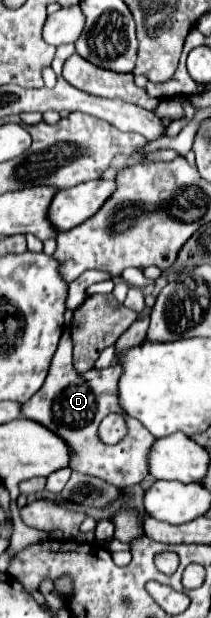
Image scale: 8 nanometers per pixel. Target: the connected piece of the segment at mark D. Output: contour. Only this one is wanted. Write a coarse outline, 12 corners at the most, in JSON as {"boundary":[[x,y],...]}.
{"boundary":[[65,329],[43,387],[21,405],[71,449],[71,469],[127,489],[155,437],[137,419],[117,445],[119,365],[73,369]]}

